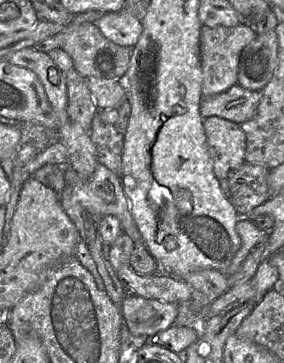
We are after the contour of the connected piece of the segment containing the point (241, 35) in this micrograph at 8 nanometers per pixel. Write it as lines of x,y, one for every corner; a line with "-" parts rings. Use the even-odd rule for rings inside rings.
240,24
234,27
207,27
203,25
200,38
203,96
220,94
238,83
240,54
257,36
258,33
248,24

